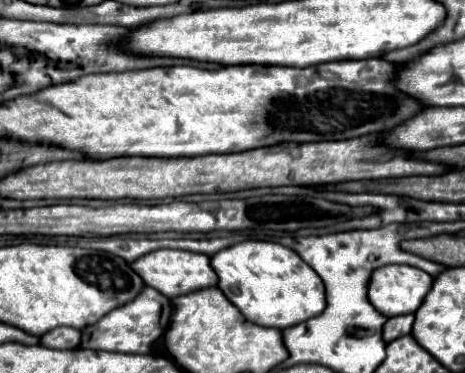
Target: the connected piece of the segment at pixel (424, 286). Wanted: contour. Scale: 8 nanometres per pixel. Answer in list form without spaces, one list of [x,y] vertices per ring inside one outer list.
[[[385,265],[371,273],[369,301],[385,317],[415,313],[433,285],[433,277],[409,265]]]

